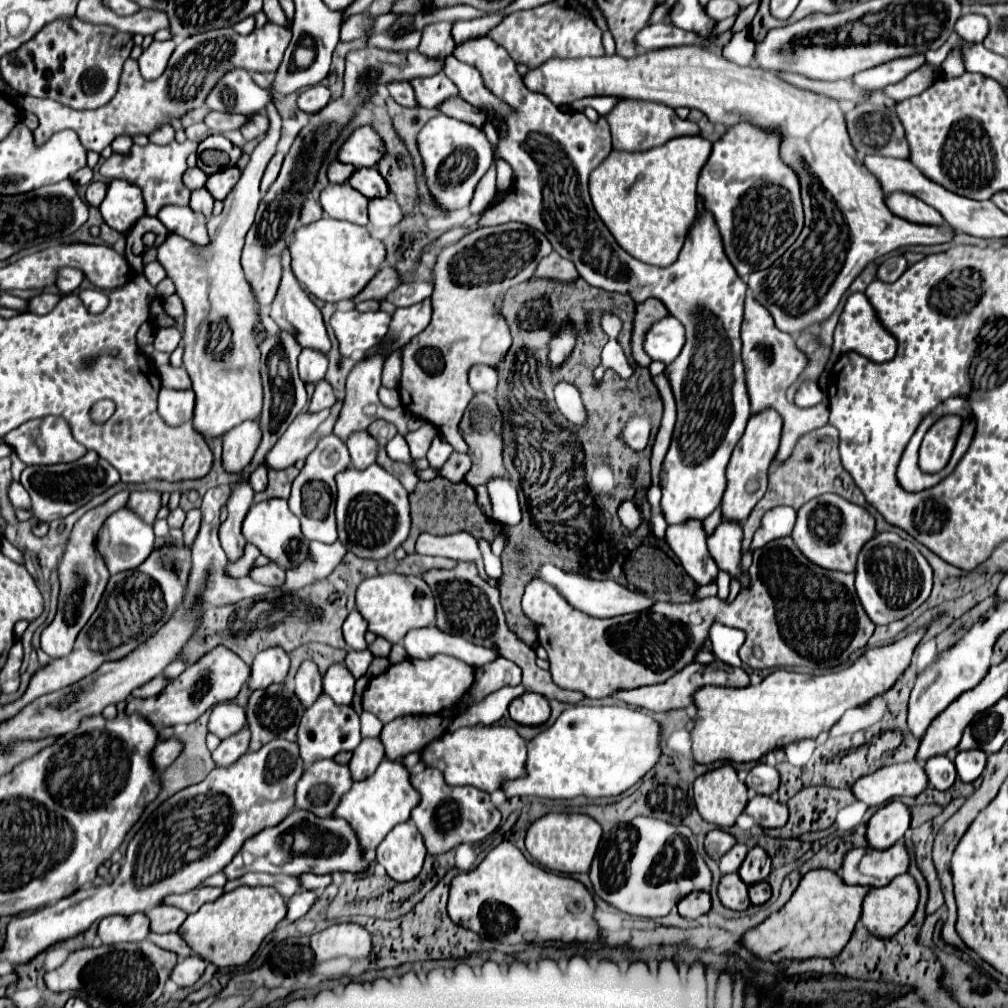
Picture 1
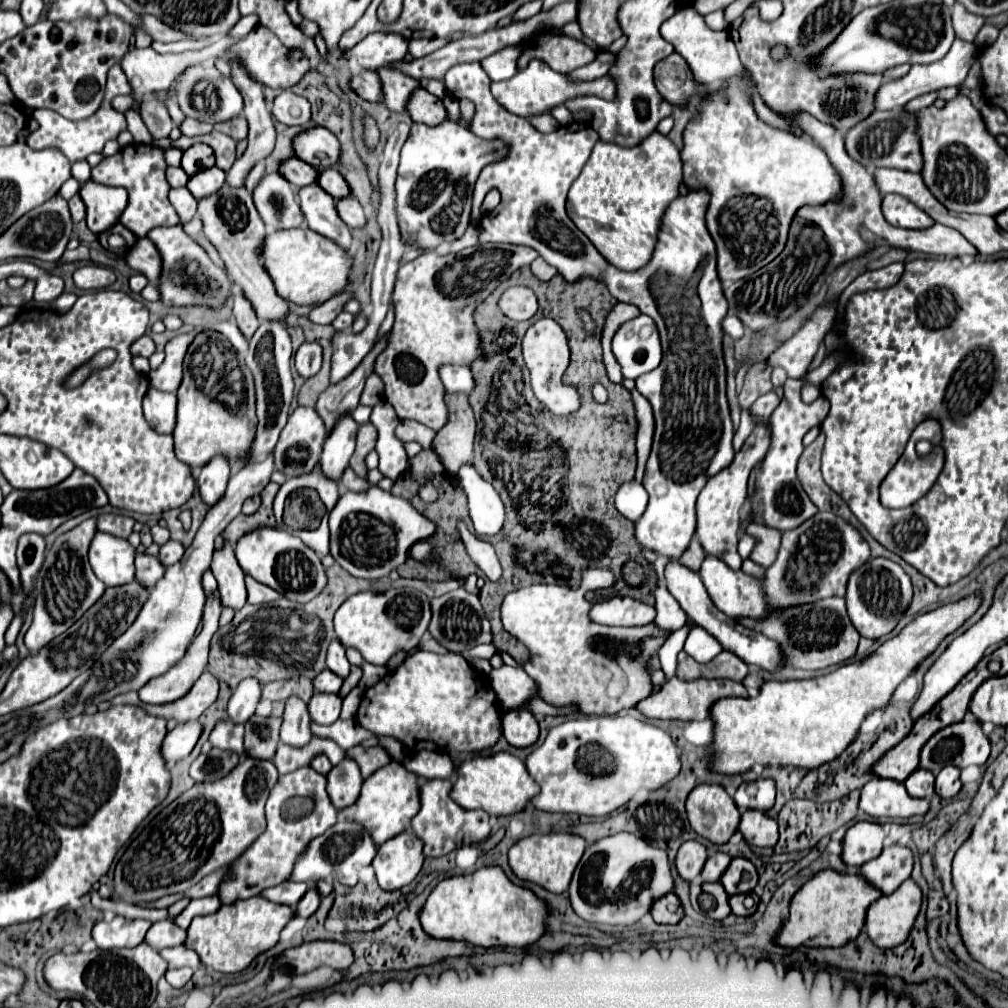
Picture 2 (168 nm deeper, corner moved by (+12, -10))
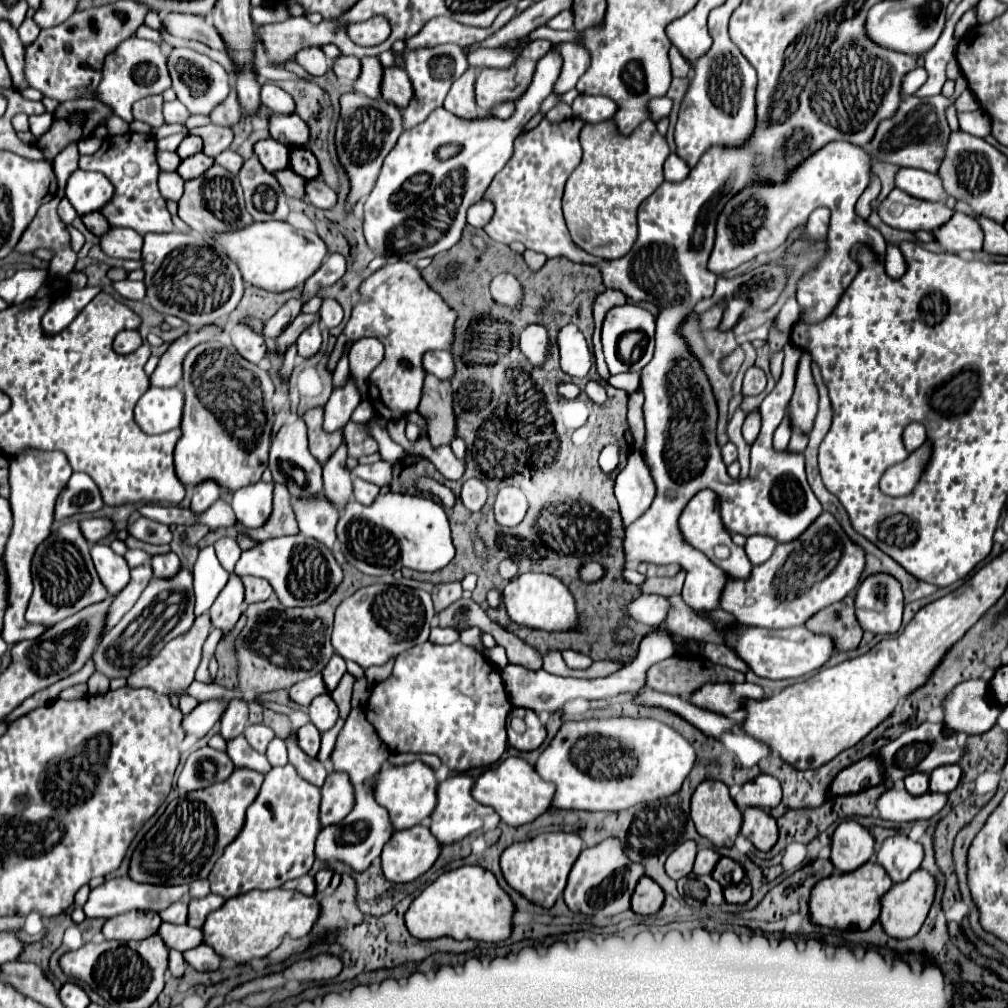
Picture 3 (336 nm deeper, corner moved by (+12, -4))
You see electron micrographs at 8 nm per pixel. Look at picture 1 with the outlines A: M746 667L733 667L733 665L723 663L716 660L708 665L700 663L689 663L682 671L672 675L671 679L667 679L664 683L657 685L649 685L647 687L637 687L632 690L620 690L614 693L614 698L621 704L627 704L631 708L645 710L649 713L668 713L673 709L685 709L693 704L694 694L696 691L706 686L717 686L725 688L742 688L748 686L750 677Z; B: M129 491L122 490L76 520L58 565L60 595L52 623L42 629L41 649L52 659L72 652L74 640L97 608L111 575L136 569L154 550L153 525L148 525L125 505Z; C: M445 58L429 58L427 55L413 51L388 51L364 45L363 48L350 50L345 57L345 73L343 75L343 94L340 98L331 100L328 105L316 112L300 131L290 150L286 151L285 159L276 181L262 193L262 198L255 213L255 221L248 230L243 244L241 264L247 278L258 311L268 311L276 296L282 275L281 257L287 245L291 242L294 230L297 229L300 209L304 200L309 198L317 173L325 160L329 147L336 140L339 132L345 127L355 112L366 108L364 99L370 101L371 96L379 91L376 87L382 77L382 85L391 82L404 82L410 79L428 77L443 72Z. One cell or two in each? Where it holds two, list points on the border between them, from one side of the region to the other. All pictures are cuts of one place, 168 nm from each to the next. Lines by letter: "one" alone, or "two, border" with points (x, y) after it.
A: one
B: two, border (125, 506), (118, 508), (101, 524), (96, 536), (96, 549), (111, 574)
C: one

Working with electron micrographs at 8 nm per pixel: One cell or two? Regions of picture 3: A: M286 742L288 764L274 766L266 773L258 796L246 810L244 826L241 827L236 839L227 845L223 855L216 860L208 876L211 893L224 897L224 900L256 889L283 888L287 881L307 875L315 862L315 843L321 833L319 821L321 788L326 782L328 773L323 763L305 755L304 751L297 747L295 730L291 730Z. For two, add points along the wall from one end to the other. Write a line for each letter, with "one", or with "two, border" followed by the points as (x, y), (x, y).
A: two, border (288, 764), (305, 781), (320, 788)

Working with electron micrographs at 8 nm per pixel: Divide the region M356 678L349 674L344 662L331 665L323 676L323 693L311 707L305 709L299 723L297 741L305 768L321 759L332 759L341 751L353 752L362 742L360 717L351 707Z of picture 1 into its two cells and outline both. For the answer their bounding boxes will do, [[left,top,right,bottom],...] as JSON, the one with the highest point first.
[[323,662,356,705],[295,692,363,768]]

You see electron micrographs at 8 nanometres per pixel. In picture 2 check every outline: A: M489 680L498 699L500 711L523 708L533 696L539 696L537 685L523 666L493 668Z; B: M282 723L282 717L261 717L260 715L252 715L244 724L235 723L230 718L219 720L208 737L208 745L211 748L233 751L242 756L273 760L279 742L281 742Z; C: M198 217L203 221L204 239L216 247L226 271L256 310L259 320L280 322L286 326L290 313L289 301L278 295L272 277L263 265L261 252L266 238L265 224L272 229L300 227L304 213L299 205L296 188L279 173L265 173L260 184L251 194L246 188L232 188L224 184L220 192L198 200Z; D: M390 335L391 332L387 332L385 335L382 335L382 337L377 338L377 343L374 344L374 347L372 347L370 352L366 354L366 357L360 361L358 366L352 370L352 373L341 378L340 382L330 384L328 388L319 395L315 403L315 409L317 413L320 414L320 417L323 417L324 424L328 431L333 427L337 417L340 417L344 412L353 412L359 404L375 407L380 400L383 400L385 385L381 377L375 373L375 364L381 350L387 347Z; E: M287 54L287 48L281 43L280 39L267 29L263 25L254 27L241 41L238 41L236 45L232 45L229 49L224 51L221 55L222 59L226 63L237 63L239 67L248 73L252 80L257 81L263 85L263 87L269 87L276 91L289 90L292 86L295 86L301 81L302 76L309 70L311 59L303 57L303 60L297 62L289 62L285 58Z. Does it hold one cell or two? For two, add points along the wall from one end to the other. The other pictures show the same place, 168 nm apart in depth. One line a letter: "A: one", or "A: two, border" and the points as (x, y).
A: one
B: two, border (244, 724), (242, 737), (244, 755)
C: two, border (253, 194), (252, 200), (256, 212), (263, 223)
D: two, border (374, 372), (364, 381), (364, 386), (358, 400), (359, 403)
E: one

